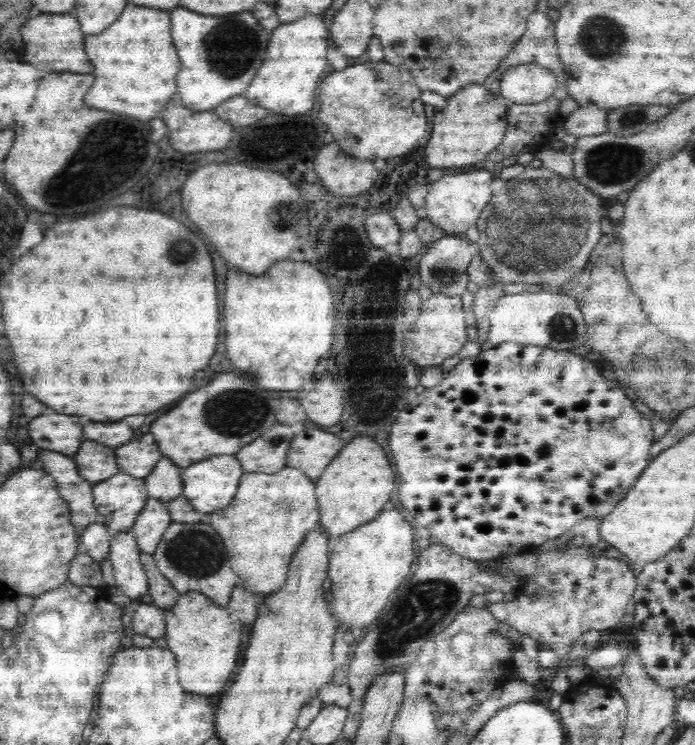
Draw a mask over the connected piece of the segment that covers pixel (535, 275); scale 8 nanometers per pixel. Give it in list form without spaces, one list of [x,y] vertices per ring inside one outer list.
[[[527,165],[526,170],[523,173],[518,174],[518,176],[510,181],[500,183],[499,186],[500,192],[496,192],[496,196],[494,196],[494,198],[492,198],[484,208],[483,214],[477,220],[476,224],[468,228],[468,230],[464,233],[465,238],[478,245],[478,250],[476,250],[476,253],[480,253],[480,255],[482,255],[482,259],[484,259],[486,264],[488,264],[490,269],[492,269],[492,274],[490,274],[491,282],[489,283],[489,286],[480,287],[478,289],[478,294],[476,294],[476,300],[473,301],[474,308],[476,308],[476,312],[474,312],[474,314],[476,314],[475,318],[478,322],[488,322],[488,308],[490,308],[492,304],[504,295],[501,291],[501,287],[504,286],[504,284],[524,283],[526,285],[542,285],[545,287],[552,285],[552,287],[559,289],[564,283],[569,282],[573,276],[576,276],[581,269],[585,267],[585,264],[588,264],[590,253],[596,248],[600,237],[603,235],[600,231],[600,220],[607,217],[608,208],[619,203],[614,202],[614,197],[598,197],[590,189],[576,182],[574,177],[568,178],[567,176],[562,176],[544,166],[540,168],[531,168]]]

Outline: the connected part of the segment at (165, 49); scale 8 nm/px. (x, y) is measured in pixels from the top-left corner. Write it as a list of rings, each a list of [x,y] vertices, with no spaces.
[[[128,3],[122,16],[110,28],[86,35],[84,50],[96,68],[96,82],[88,90],[86,104],[140,120],[150,120],[154,114],[160,114],[166,104],[158,102],[168,102],[170,96],[176,94],[176,74],[180,72],[170,28],[170,11]]]

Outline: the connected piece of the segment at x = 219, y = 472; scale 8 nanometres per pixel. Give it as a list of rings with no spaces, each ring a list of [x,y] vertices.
[[[216,456],[216,458],[207,458],[192,463],[181,470],[181,478],[183,482],[183,496],[189,500],[192,507],[203,514],[216,512],[220,508],[226,508],[234,496],[236,496],[236,488],[240,484],[242,478],[242,465],[240,461],[232,456]]]

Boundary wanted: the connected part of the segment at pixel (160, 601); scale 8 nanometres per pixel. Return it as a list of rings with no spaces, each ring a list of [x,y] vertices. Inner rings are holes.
[[[142,553],[139,559],[148,579],[148,600],[160,609],[168,610],[181,594],[160,572],[152,555]]]

